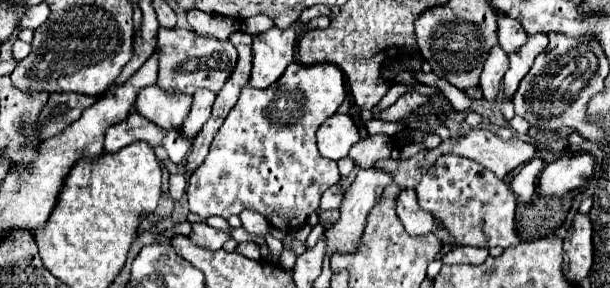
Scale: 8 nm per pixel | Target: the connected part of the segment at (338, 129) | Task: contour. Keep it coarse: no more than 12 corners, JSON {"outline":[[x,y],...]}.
{"outline":[[336,112],[320,126],[318,150],[340,160],[360,140],[354,118]]}

